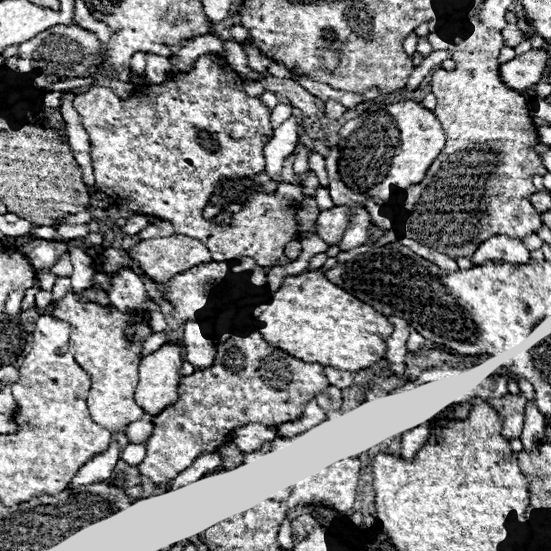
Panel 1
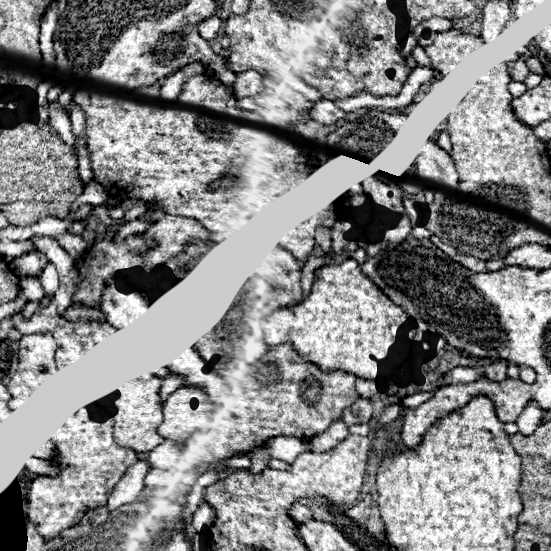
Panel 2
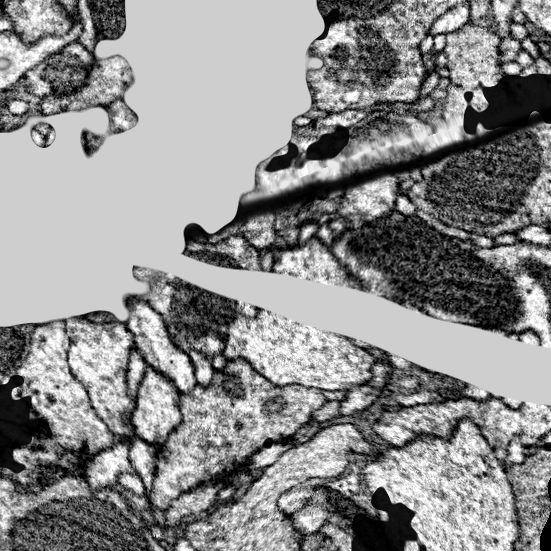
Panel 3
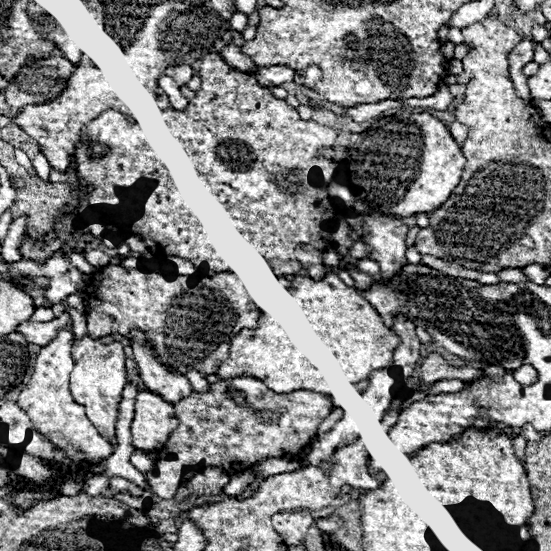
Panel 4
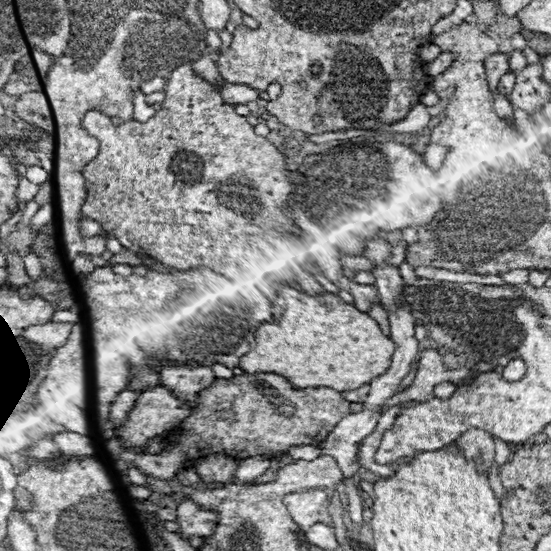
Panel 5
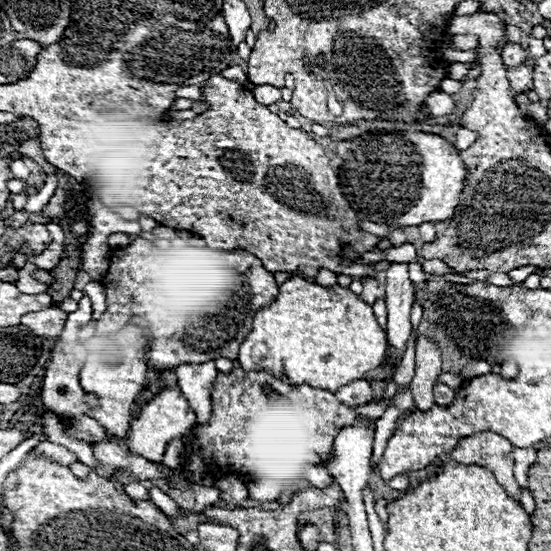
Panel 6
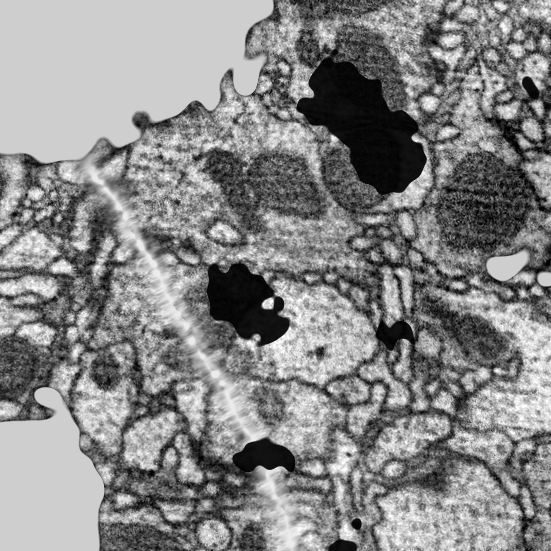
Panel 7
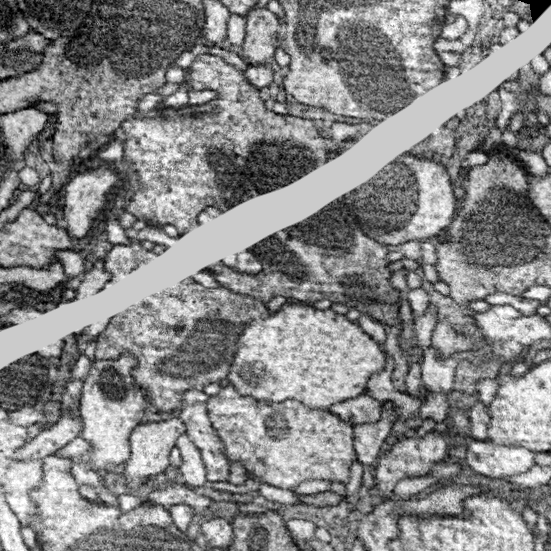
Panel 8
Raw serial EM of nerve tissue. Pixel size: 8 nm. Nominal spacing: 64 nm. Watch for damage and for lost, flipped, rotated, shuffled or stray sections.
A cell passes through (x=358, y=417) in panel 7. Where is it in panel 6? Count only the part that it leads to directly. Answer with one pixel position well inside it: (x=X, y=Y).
(x=404, y=375)

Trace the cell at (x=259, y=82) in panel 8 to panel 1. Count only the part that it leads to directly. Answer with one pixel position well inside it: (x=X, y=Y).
(x=258, y=62)

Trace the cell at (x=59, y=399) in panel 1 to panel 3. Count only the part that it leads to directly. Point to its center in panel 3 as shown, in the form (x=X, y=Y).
(x=72, y=430)

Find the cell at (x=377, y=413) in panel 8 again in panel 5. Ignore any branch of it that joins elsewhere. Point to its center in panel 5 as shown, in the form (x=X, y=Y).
(x=354, y=396)

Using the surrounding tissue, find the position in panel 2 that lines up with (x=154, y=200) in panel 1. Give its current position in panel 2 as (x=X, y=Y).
(x=151, y=184)

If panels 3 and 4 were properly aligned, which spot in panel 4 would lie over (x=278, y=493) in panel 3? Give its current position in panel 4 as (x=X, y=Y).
(x=270, y=513)

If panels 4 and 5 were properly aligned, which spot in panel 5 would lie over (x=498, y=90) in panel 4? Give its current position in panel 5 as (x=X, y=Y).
(x=476, y=104)

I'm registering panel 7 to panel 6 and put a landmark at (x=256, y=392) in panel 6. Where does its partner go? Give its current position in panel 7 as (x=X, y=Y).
(x=242, y=389)

